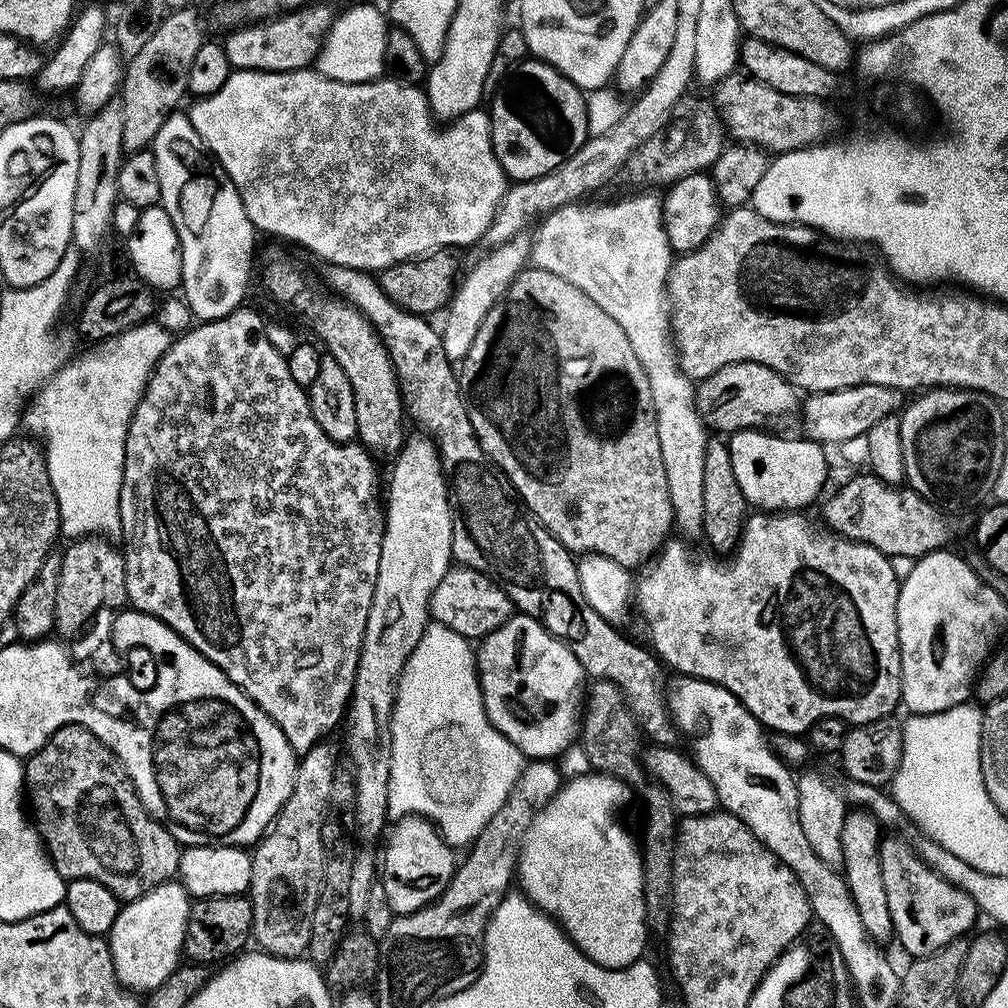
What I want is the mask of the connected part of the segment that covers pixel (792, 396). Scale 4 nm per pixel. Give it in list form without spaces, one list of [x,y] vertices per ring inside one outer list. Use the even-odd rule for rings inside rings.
[[[737,360],[735,364],[722,366],[722,370],[712,372],[706,379],[699,381],[695,389],[696,410],[701,414],[709,412],[712,415],[713,426],[720,432],[736,432],[739,428],[752,428],[755,424],[762,424],[767,419],[772,420],[775,416],[784,416],[787,412],[794,411],[795,408],[797,411],[801,404],[801,389],[791,384],[787,376],[774,371],[770,366],[749,360]]]

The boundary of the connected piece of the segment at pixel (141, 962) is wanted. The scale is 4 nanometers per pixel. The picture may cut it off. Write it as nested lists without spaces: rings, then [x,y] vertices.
[[[179,882],[157,884],[145,896],[127,901],[119,909],[106,939],[116,978],[126,990],[154,991],[181,963],[188,933],[190,897]]]

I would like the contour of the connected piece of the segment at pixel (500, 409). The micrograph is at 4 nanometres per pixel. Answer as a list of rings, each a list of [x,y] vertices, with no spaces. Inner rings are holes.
[[[532,266],[520,272],[503,299],[489,308],[486,318],[480,323],[478,334],[474,334],[474,346],[470,346],[463,360],[464,369],[459,369],[458,379],[470,422],[474,426],[474,434],[482,450],[506,474],[528,511],[540,521],[541,526],[573,554],[604,556],[629,570],[647,565],[664,547],[670,536],[668,531],[673,531],[674,523],[650,382],[643,363],[630,346],[626,330],[610,314],[606,314],[593,297],[584,294],[577,286],[566,282],[557,274]]]

